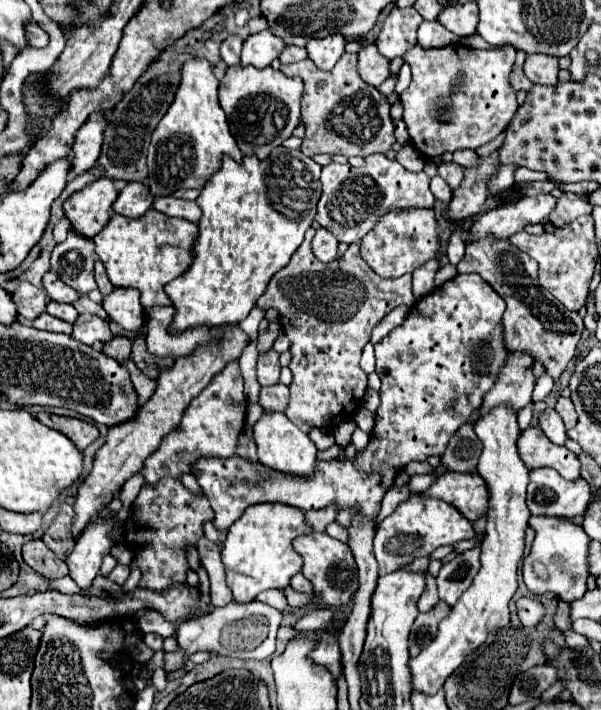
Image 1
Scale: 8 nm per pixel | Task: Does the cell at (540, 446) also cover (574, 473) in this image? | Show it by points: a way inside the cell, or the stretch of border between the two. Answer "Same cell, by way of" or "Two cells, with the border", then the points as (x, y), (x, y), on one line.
Same cell, by way of (549, 459)

